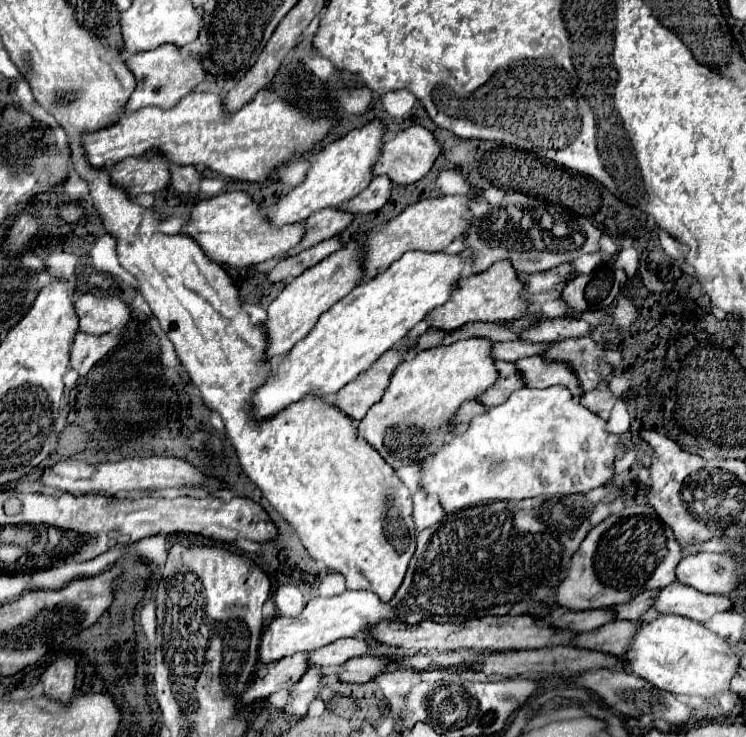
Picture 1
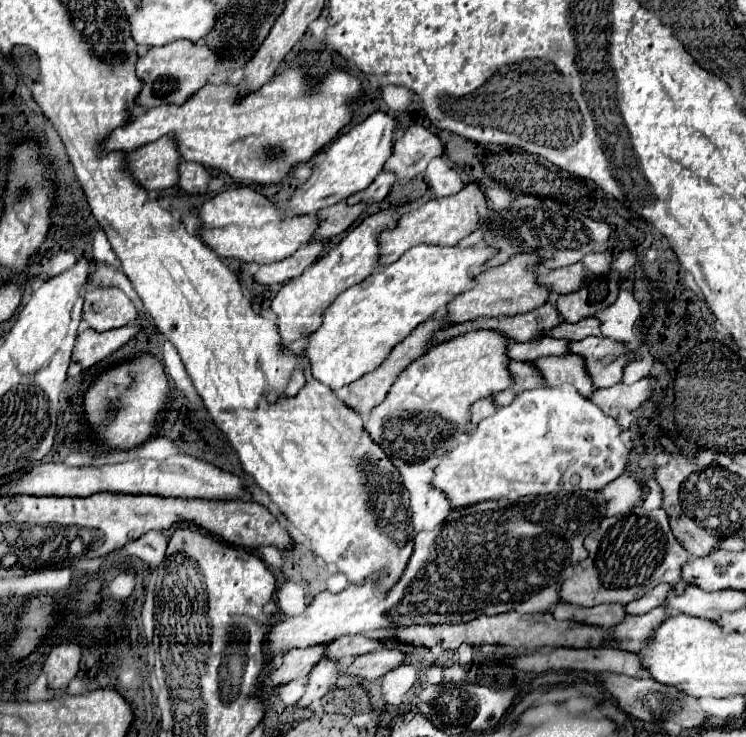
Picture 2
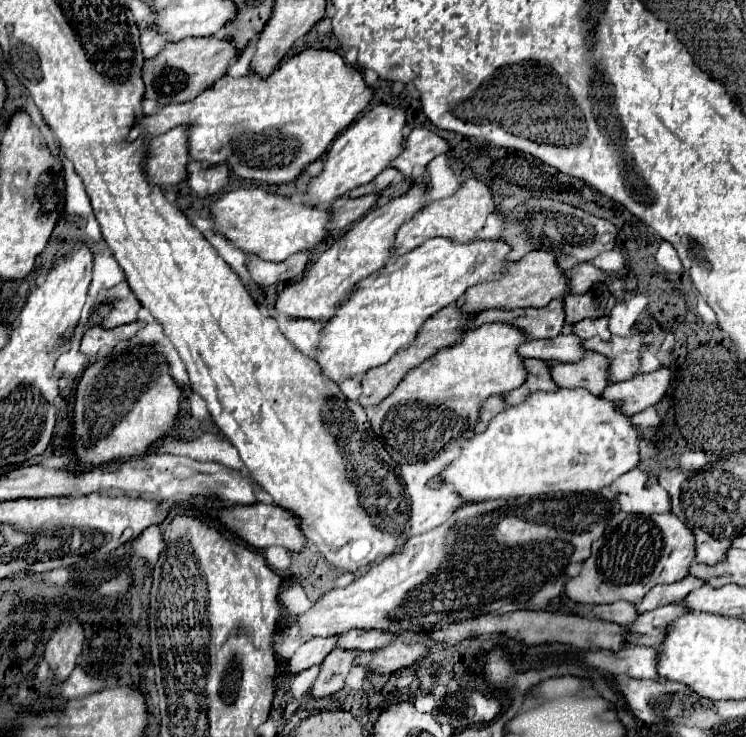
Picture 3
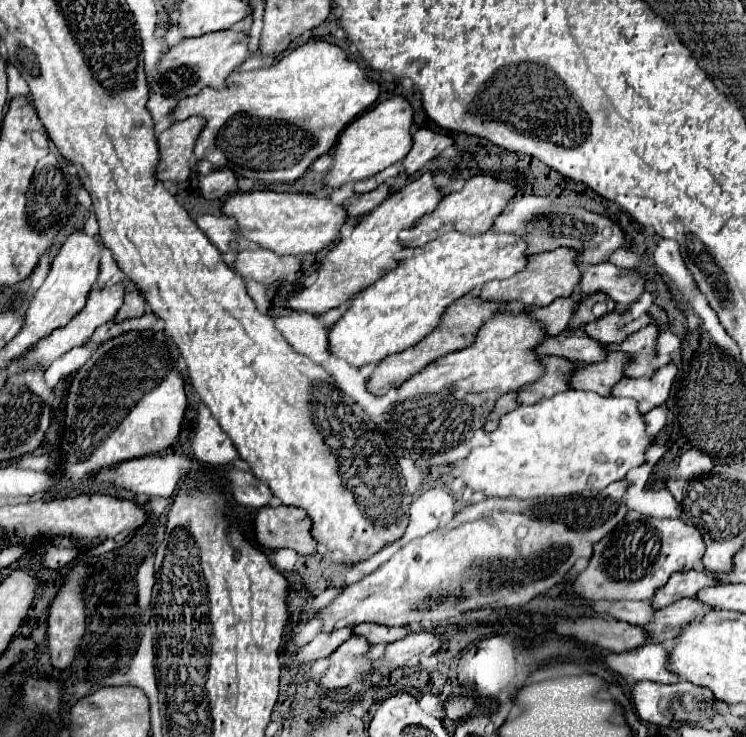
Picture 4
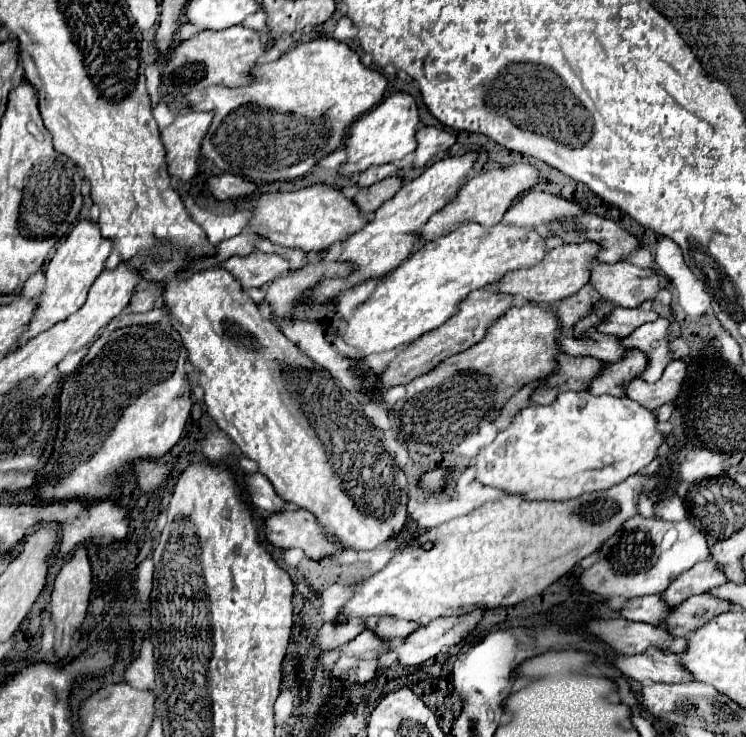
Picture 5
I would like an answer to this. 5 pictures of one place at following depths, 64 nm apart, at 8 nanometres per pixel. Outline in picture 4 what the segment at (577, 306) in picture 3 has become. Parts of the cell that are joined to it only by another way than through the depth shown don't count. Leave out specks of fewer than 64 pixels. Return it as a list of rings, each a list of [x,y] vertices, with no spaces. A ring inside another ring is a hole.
[[[596,292],[596,294],[580,300],[580,304],[578,304],[578,308],[576,308],[576,312],[574,312],[572,320],[570,320],[570,328],[580,328],[586,322],[598,320],[598,314],[596,314],[596,308],[594,306],[598,306],[600,302],[606,304],[606,312],[612,312],[614,302],[608,300],[608,296],[604,296],[604,292]]]

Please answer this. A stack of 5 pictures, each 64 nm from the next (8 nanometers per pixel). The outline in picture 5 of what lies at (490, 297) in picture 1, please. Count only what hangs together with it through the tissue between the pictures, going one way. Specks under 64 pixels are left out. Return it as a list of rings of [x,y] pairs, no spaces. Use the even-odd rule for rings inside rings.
[[[582,242],[582,244],[564,244],[556,246],[546,252],[544,260],[540,260],[536,266],[522,268],[518,272],[510,272],[508,276],[500,278],[500,282],[494,284],[496,292],[500,294],[522,294],[528,302],[536,302],[540,306],[550,306],[558,300],[564,300],[572,294],[576,294],[584,284],[590,280],[590,264],[596,262],[594,256],[598,252],[598,244],[594,242]]]

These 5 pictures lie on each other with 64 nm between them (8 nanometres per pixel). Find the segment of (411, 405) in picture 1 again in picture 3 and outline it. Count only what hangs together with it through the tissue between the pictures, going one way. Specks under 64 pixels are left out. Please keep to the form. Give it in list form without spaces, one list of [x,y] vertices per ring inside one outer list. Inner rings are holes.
[[[484,324],[476,330],[468,330],[456,344],[436,352],[436,356],[430,356],[402,378],[370,418],[372,430],[380,432],[388,408],[396,408],[396,404],[412,404],[412,400],[416,400],[416,404],[432,404],[432,408],[448,408],[448,412],[456,412],[460,420],[476,424],[480,406],[488,396],[506,394],[524,384],[526,372],[522,358],[516,354],[516,348],[524,340],[524,334],[510,324]]]

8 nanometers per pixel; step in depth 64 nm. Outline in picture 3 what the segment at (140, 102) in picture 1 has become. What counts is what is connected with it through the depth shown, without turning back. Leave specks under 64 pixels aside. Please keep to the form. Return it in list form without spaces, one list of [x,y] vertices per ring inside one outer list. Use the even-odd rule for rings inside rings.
[[[184,38],[172,42],[160,50],[154,58],[146,60],[142,66],[142,78],[146,84],[144,98],[152,98],[160,104],[168,102],[188,102],[194,100],[204,88],[212,86],[226,74],[226,68],[236,60],[236,48],[228,40],[220,38]]]

